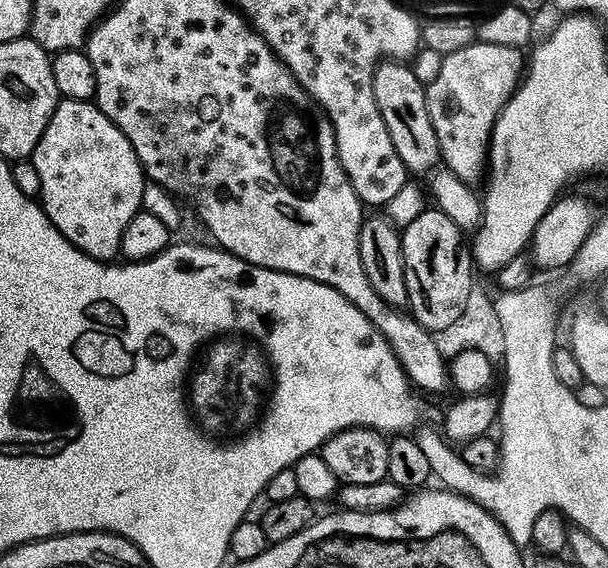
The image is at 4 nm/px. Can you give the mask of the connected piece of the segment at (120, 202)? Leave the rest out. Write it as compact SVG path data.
M63 98L55 106L35 151L29 161L40 177L41 205L49 220L78 250L94 258L111 260L119 254L125 224L141 209L145 181L143 166L129 140L101 112L94 101Z

